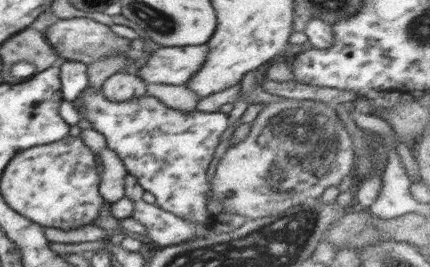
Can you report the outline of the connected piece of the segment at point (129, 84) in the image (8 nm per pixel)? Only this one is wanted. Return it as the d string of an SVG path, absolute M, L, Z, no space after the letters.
M118 72L110 76L101 85L101 92L115 102L139 99L147 92L146 82L139 76L127 72Z

